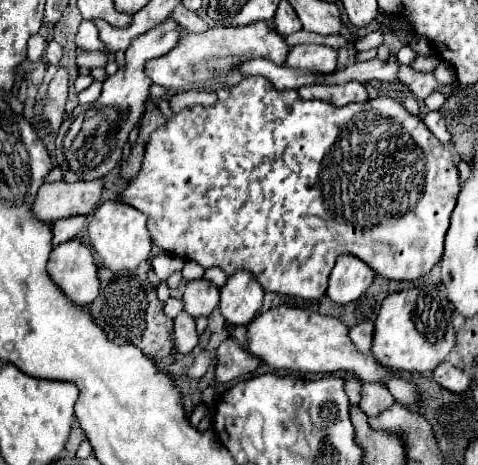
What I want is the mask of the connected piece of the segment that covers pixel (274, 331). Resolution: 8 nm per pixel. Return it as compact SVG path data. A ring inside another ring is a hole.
M279 306L259 314L247 326L247 336L249 336L247 350L275 370L313 372L313 374L337 372L337 370L353 372L361 384L371 384L371 382L385 384L397 404L415 410L419 406L419 394L415 384L409 380L397 378L389 368L383 368L381 364L377 364L373 356L361 354L349 340L347 330L349 328L339 318L321 316L317 312L309 312L303 308Z

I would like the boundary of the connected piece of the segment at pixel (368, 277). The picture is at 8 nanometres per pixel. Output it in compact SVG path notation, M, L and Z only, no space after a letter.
M343 254L337 258L331 276L329 276L329 288L327 296L337 304L347 304L357 300L373 282L375 272L367 268L359 258Z

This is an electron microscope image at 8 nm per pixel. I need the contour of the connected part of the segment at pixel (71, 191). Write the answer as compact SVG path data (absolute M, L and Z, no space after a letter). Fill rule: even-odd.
M77 180L67 184L49 182L39 188L33 204L33 214L43 222L55 222L59 218L69 218L75 214L89 214L101 202L103 180Z

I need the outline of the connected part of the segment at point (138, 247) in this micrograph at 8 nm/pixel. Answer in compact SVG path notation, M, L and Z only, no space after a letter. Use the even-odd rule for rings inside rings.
M107 200L95 210L93 220L89 222L89 238L91 238L91 246L103 258L103 264L111 272L135 270L141 262L149 258L151 252L147 216L121 200Z

